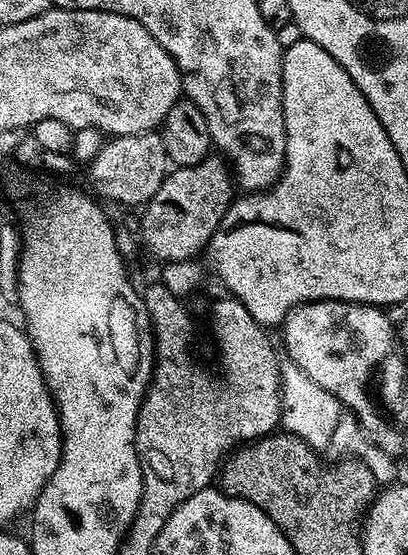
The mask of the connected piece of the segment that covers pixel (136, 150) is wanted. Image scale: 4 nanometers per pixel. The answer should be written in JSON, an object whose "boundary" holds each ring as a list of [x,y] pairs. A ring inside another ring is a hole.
{"boundary":[[[158,131],[110,137],[89,163],[91,182],[96,195],[106,201],[125,206],[142,207],[157,194],[169,173],[171,163],[165,152],[164,140]]]}

